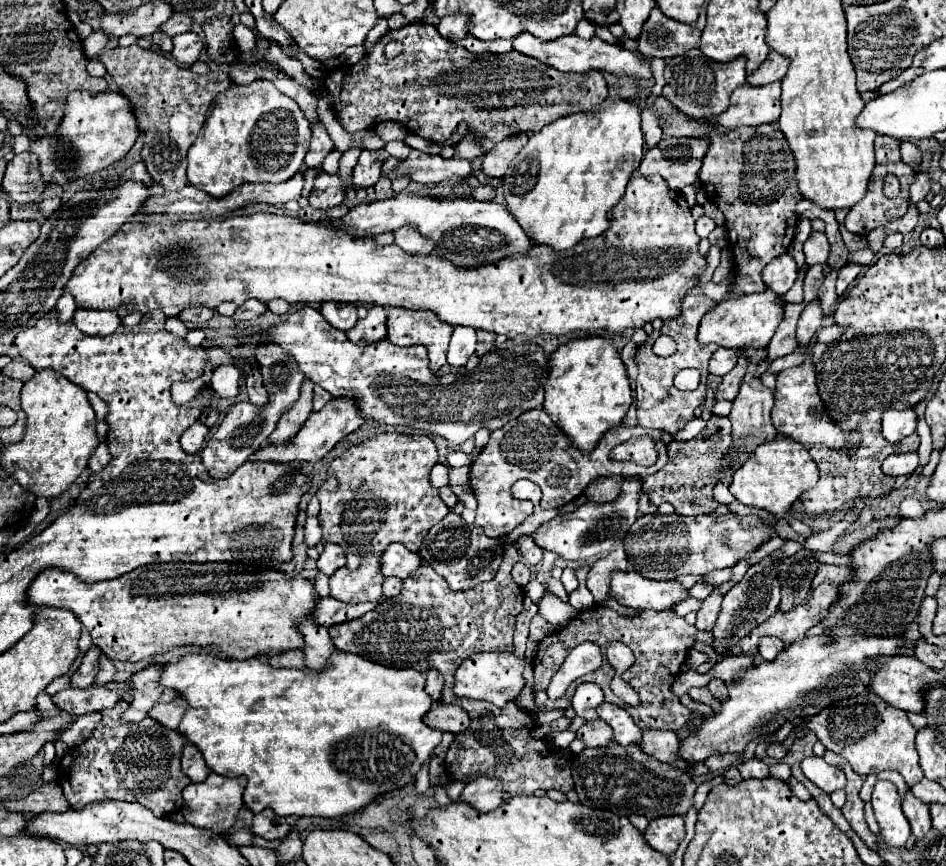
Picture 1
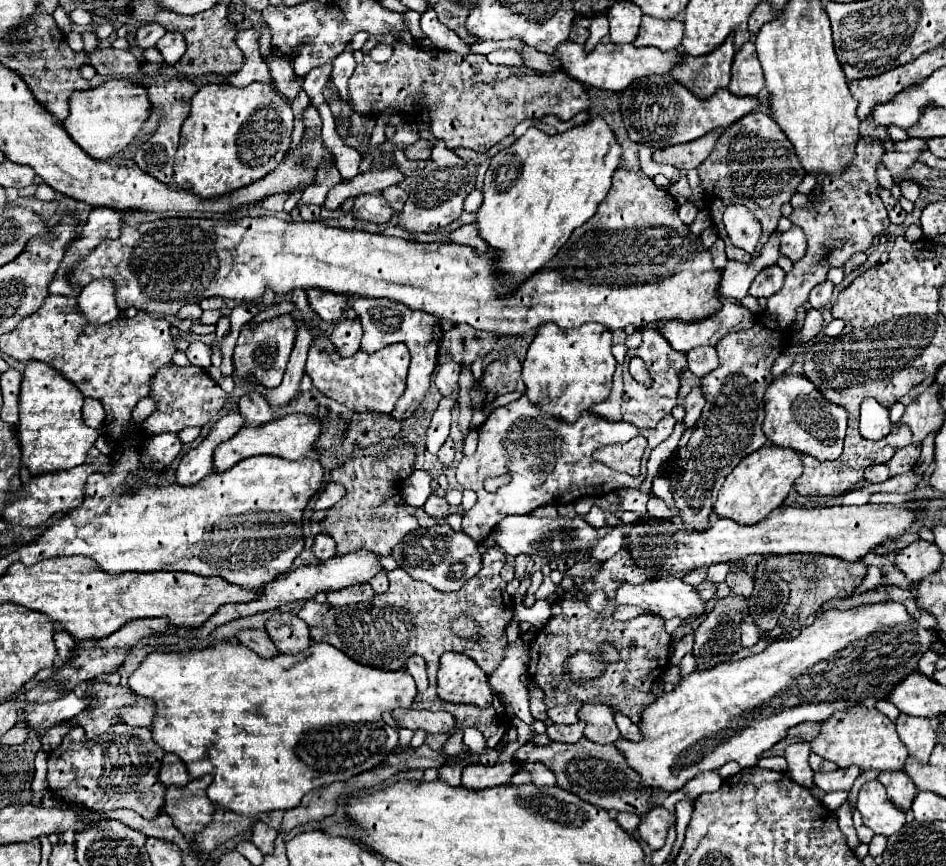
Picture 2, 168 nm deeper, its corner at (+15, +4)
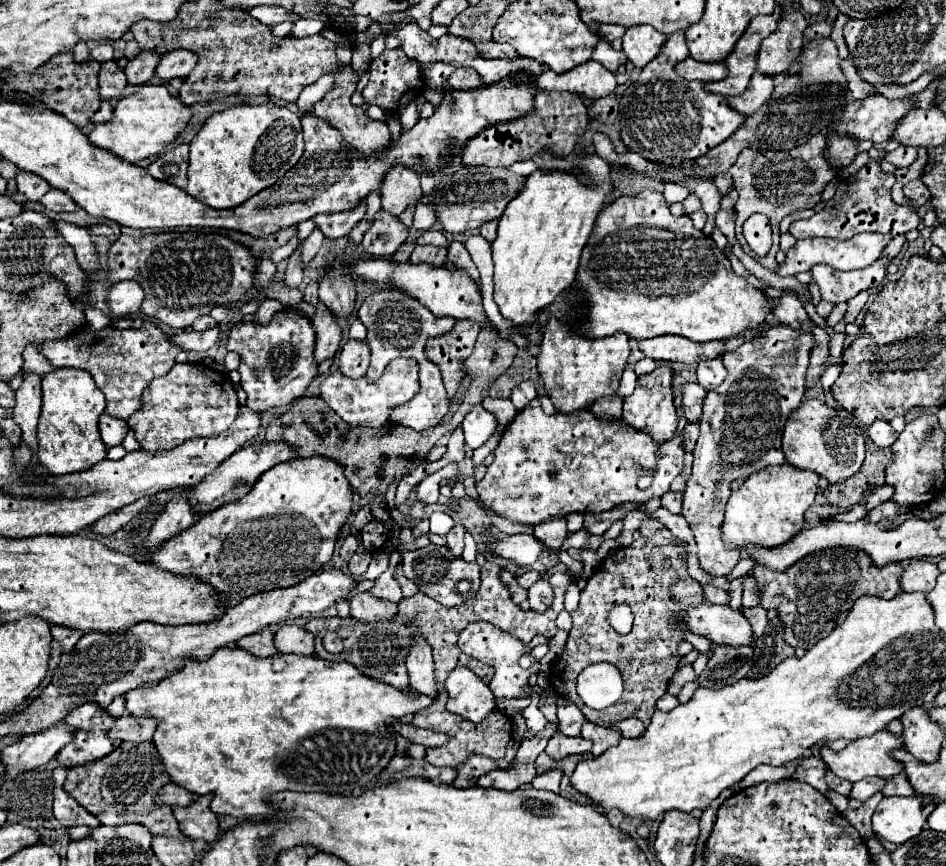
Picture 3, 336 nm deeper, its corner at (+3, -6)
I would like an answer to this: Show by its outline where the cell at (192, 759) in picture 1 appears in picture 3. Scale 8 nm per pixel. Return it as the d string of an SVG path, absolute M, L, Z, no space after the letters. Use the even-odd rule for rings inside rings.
M169 782L165 784L157 796L155 796L155 802L157 804L169 804L169 806L187 806L195 800L195 794L191 794L189 790L177 786L175 782Z

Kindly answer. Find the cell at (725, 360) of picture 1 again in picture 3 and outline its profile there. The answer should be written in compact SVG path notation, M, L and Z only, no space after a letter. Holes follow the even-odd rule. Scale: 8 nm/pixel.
M721 358L705 360L705 362L699 362L699 364L697 364L697 382L699 382L705 390L717 388L725 378L727 378L727 370L723 368Z

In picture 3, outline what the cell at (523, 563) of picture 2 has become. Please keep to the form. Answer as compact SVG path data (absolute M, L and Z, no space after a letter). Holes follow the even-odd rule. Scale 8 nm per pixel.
M539 578L537 582L531 584L529 588L529 604L531 604L531 610L535 612L545 612L553 602L553 590L549 586L547 580Z

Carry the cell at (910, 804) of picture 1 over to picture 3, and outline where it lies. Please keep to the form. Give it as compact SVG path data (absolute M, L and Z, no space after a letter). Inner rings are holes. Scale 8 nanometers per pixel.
M903 772L889 778L881 792L883 792L883 796L915 796L913 786L909 784L909 780L907 780L907 776Z

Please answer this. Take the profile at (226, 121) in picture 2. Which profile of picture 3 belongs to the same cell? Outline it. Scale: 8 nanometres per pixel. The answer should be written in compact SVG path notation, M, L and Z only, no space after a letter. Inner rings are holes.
M275 102L239 104L207 118L191 140L185 192L211 208L235 208L257 192L273 186L303 154L301 120Z

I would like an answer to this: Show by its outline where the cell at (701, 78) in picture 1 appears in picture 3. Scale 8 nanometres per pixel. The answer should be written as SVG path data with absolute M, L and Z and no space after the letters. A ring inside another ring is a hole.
M777 12L771 16L757 16L751 20L745 34L739 38L733 52L725 58L725 66L729 70L725 80L703 84L705 92L721 94L721 96L739 96L745 92L751 74L755 72L755 54L761 40L777 28Z

